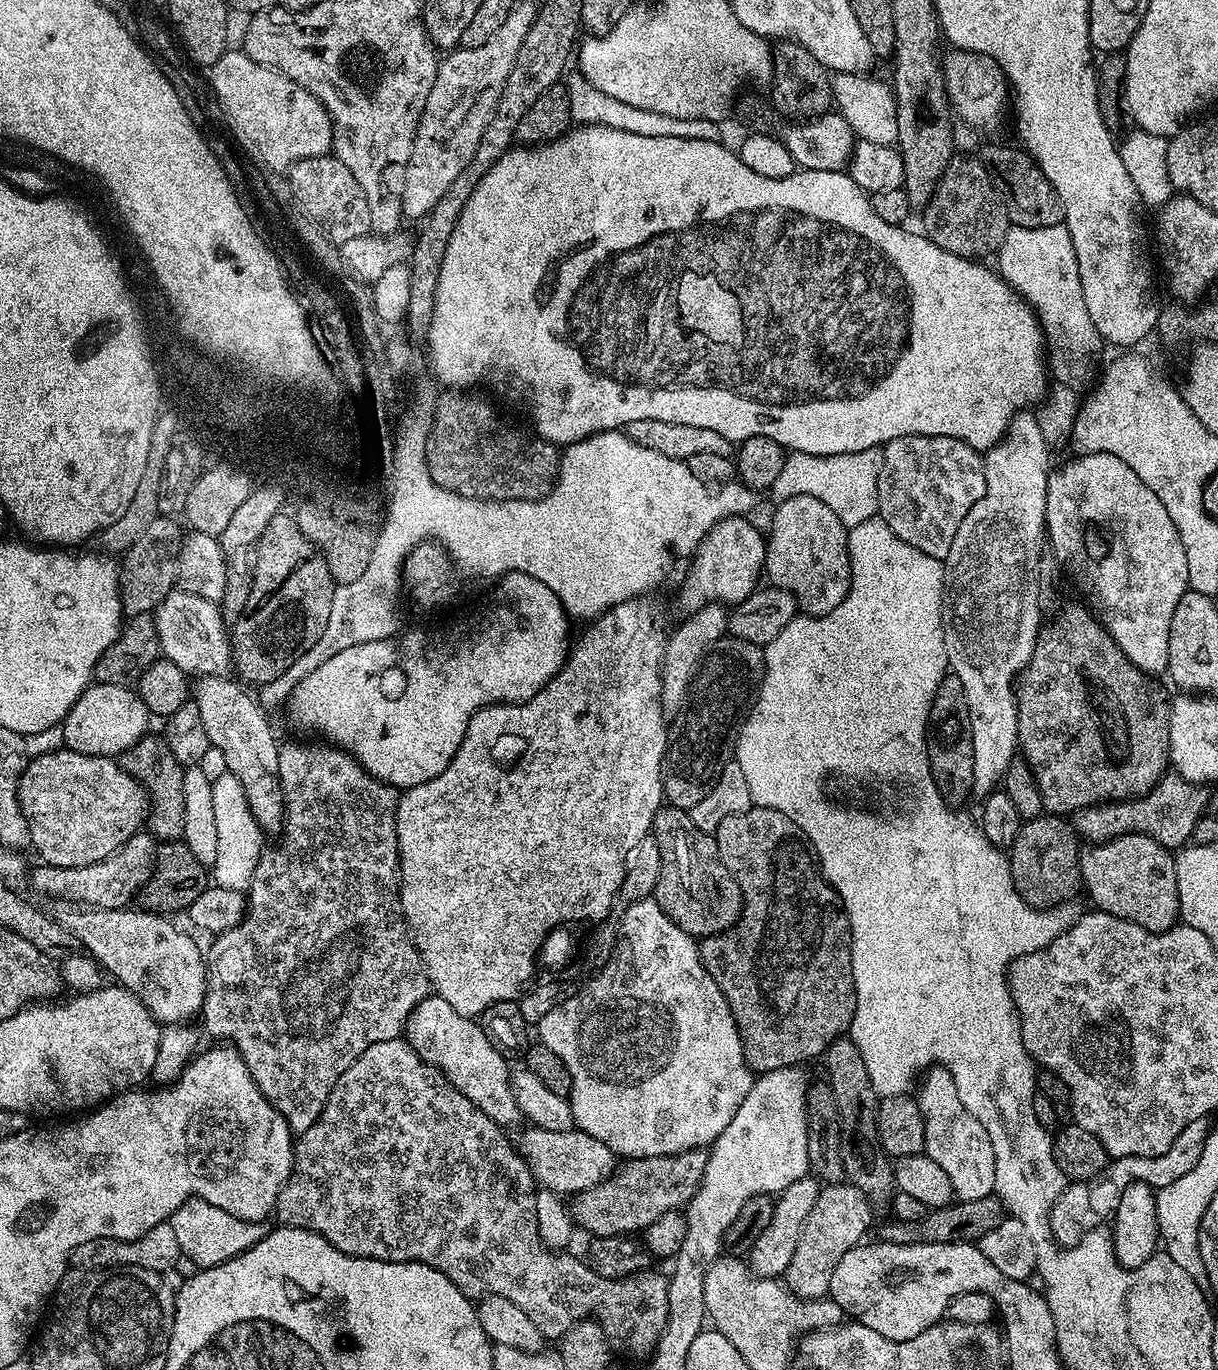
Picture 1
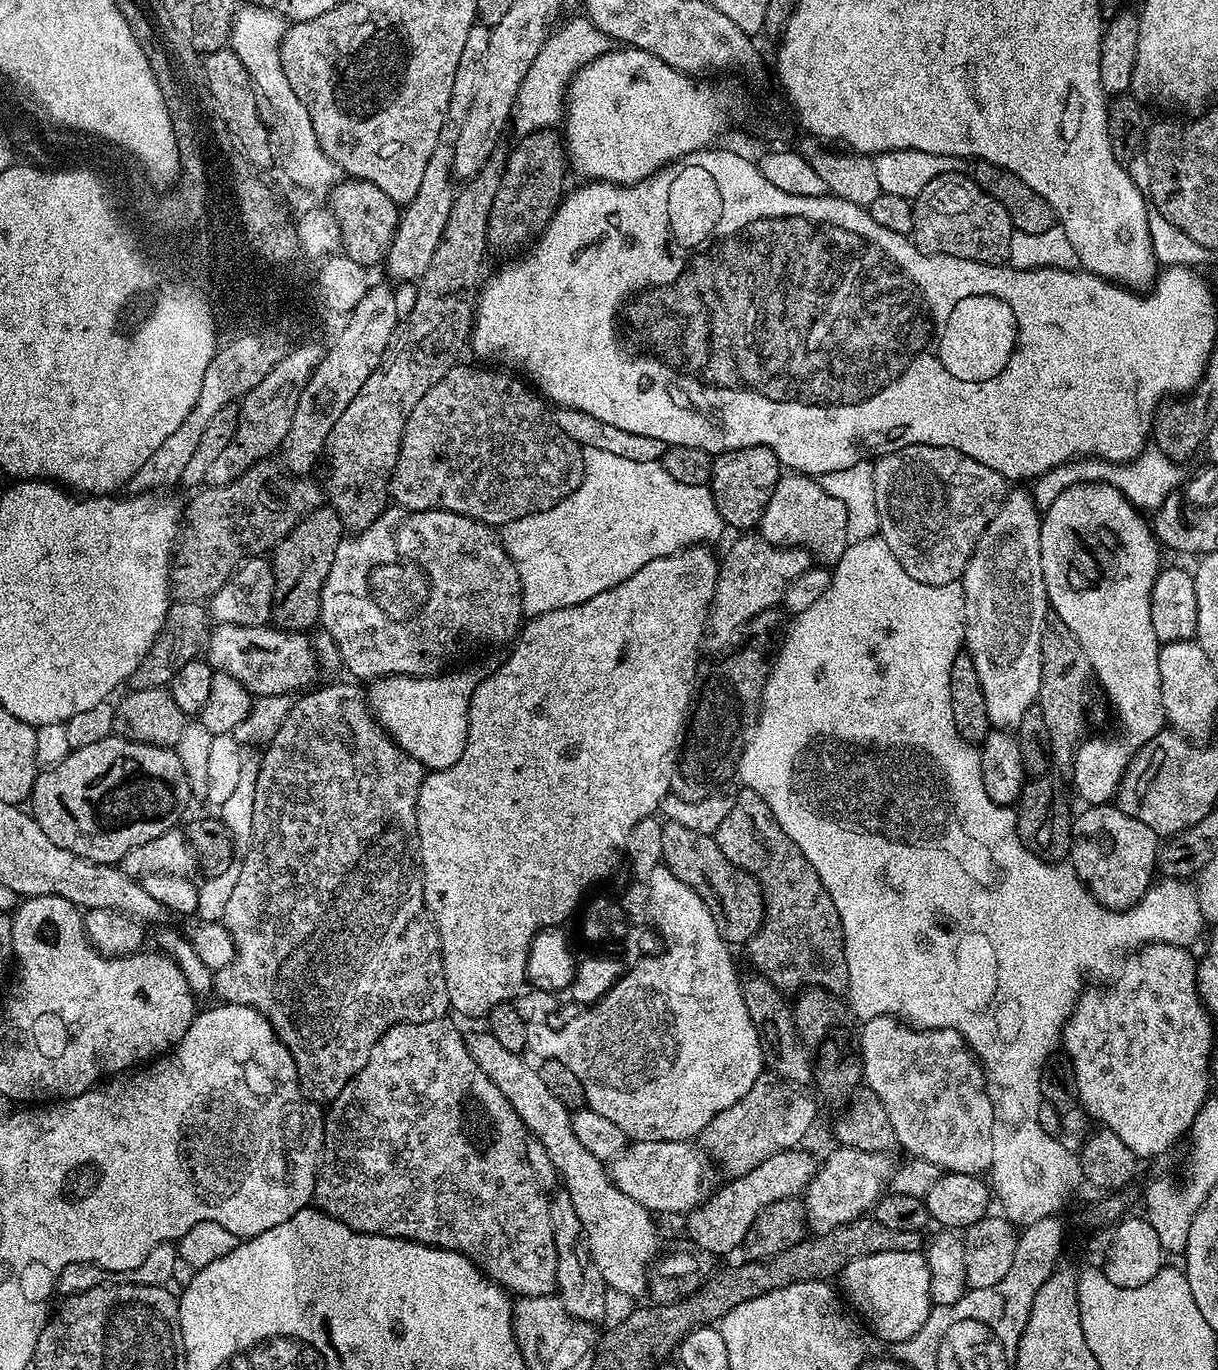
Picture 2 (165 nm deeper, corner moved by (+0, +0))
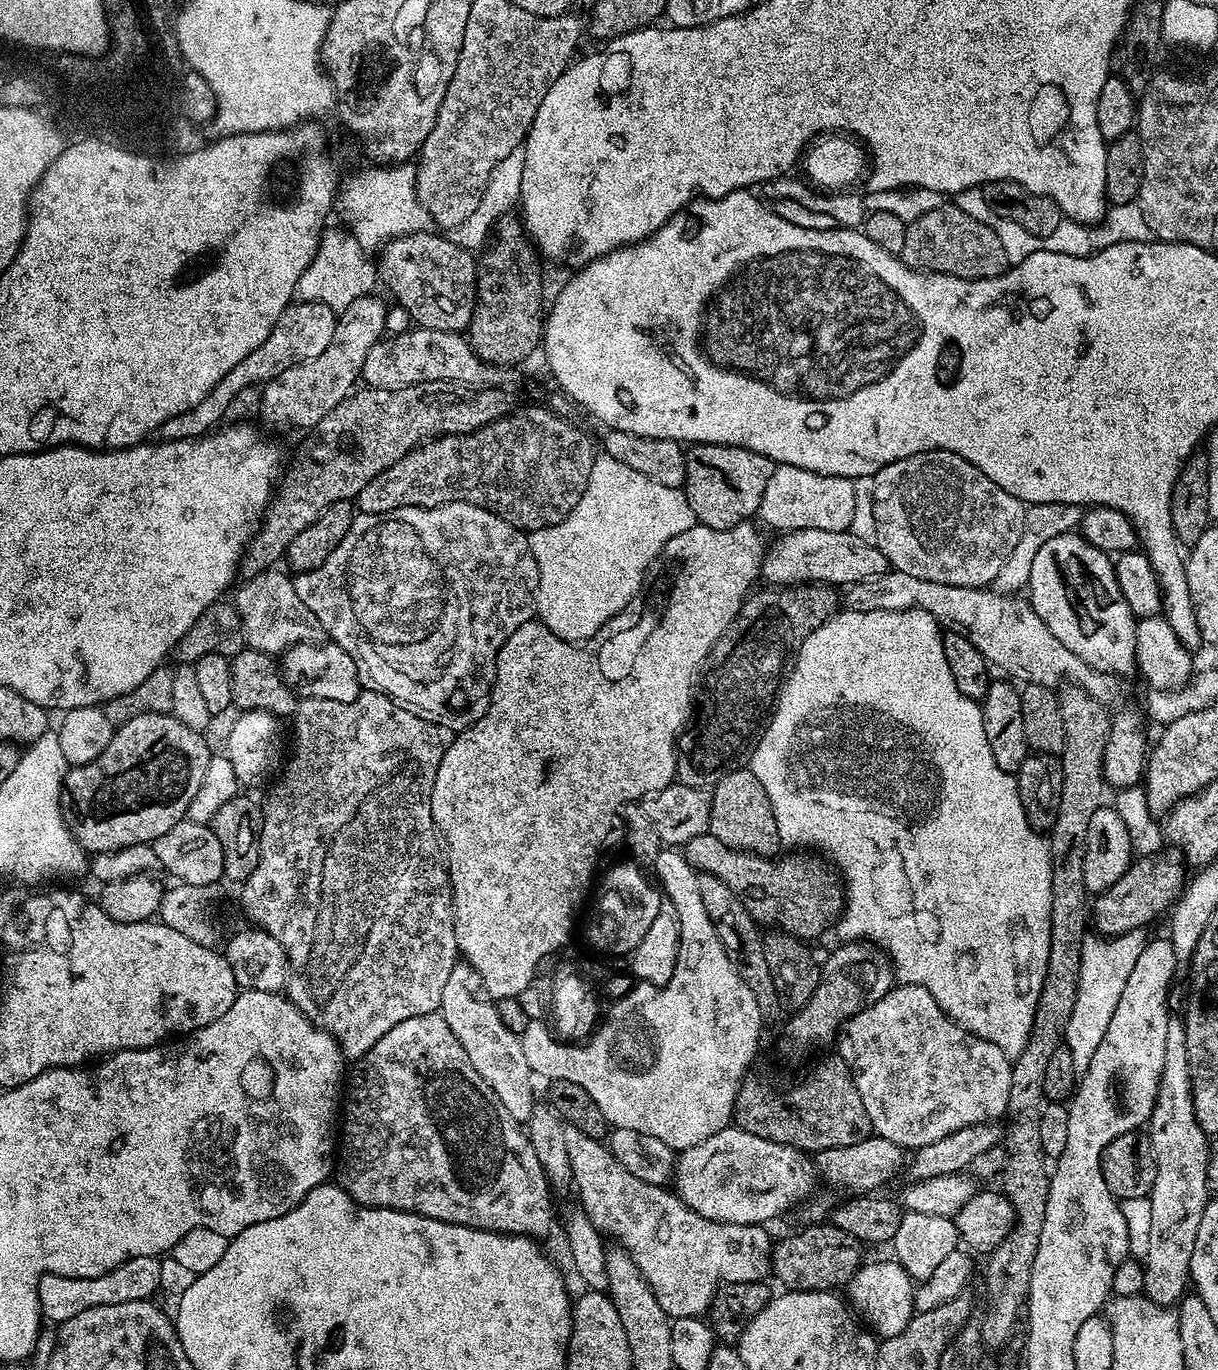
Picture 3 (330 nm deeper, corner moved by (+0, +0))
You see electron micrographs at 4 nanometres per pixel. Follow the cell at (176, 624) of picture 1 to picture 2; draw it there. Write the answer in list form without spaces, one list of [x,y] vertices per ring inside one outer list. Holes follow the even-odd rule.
[[[216,624],[208,637],[206,659],[215,671],[230,674],[230,678],[236,678],[238,682],[242,682],[242,686],[246,686],[246,690],[251,692],[253,697],[296,694],[311,687],[316,682],[314,680],[316,678],[316,668],[318,669],[318,657],[313,641],[311,639],[307,640],[304,636],[307,635],[303,631],[281,630],[276,626],[255,628],[254,626]]]

